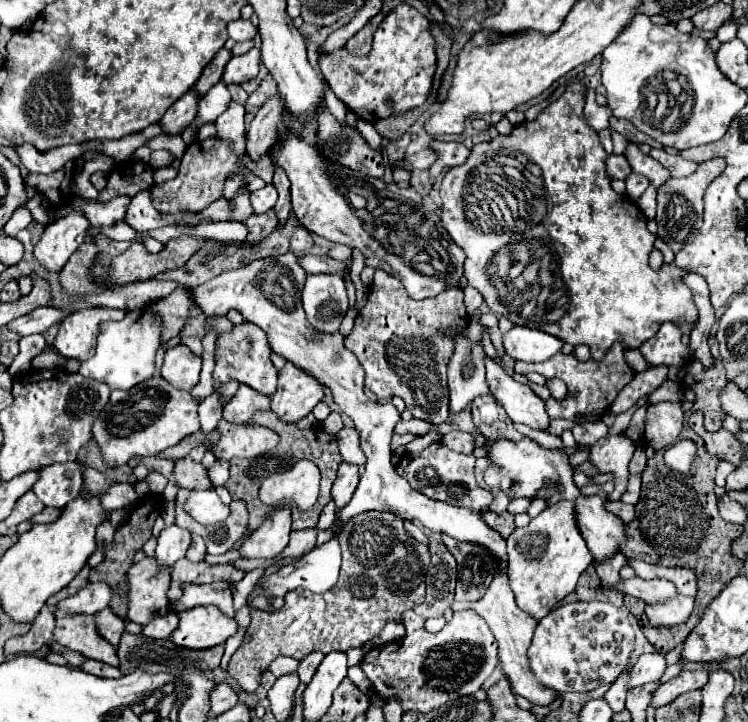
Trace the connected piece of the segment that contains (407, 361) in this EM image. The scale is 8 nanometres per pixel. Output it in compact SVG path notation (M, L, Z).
M376 270L368 302L358 314L352 334L344 338L344 346L354 352L362 364L368 390L380 398L400 396L414 418L442 424L450 414L446 370L454 354L454 340L446 336L446 330L464 330L466 326L468 314L460 288L448 288L436 298L412 300L398 278L392 278L384 270Z

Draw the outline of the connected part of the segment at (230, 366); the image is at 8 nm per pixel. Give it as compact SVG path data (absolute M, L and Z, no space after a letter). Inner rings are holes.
M242 322L236 324L230 332L222 334L216 342L216 368L214 368L214 386L218 388L220 384L228 382L228 380L238 380L242 384L248 384L250 388L272 396L276 392L276 382L278 382L278 370L270 360L272 348L268 344L268 334L264 330L260 330L260 326L252 324L252 322Z

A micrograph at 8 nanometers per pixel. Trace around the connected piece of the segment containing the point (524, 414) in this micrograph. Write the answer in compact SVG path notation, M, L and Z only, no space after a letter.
M484 358L486 382L492 396L504 406L512 422L526 424L530 428L546 428L550 418L544 410L544 402L530 390L530 386L516 382L498 362Z

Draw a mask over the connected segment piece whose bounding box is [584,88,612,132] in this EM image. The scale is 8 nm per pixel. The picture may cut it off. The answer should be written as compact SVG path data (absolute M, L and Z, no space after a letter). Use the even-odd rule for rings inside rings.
M594 88L588 90L586 106L584 106L584 116L586 116L588 126L592 126L596 132L600 132L600 130L604 130L604 128L610 126L612 110L610 110L608 106L600 106L600 104L594 100Z

